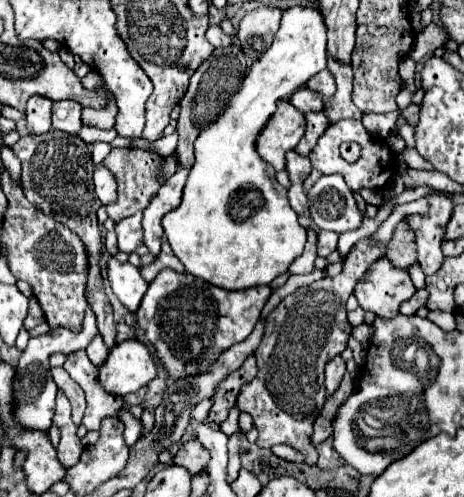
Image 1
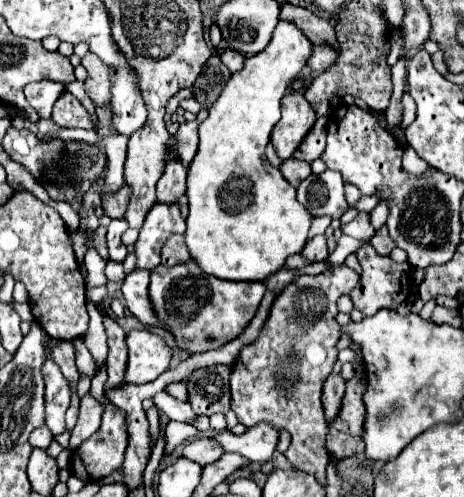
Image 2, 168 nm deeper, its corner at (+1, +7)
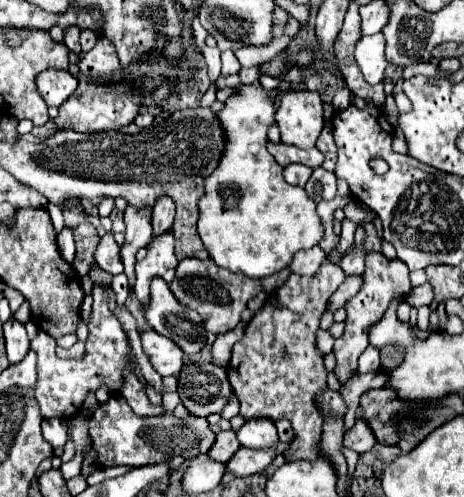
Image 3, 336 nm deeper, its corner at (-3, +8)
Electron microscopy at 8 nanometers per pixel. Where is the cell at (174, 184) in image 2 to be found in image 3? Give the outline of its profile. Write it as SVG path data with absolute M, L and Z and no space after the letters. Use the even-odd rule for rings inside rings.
M170 196L158 198L156 204L154 204L154 210L152 210L152 228L154 228L154 234L162 234L162 232L170 230L172 222L174 222L174 214L176 214L174 200Z

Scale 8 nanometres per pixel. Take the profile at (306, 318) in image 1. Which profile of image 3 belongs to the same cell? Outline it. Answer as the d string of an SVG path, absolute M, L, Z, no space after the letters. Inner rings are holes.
M324 262L314 276L292 274L248 322L244 338L234 344L228 364L228 380L240 402L240 416L244 420L262 416L270 420L290 420L296 436L284 452L288 462L316 462L320 456L318 442L324 418L316 398L328 388L328 384L324 354L316 348L316 332L320 330L320 318L328 310L332 294L344 280L344 270L330 262Z

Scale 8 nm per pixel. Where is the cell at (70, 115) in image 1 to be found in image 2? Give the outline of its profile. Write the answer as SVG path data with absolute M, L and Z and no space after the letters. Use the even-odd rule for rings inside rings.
M64 91L60 99L56 101L54 111L52 111L52 121L60 127L70 127L70 129L94 129L96 127L90 113L82 107L82 103L70 91Z

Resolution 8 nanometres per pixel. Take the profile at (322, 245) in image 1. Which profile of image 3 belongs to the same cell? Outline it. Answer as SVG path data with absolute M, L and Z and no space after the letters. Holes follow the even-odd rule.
M314 246L310 250L300 250L300 252L296 252L296 256L290 264L290 270L296 274L302 274L302 276L312 276L322 266L324 260L326 260L326 252L322 252L320 246Z

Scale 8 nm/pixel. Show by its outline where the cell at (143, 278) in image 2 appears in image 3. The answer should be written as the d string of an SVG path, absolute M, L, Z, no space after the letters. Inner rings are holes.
M158 276L150 284L150 300L142 306L144 318L158 334L168 336L186 354L200 352L206 342L206 330L196 310L178 304L168 284Z

